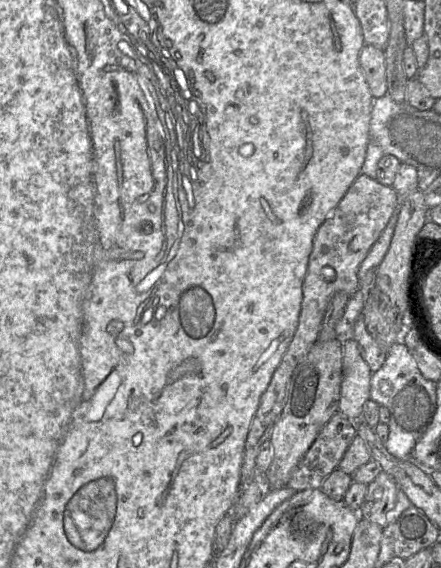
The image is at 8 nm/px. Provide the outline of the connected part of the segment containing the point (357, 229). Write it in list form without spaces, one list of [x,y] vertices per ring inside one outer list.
[[[360,173],[338,205],[318,228],[309,256],[302,286],[302,302],[297,329],[287,351],[274,371],[267,389],[252,419],[247,439],[236,502],[253,481],[256,457],[261,445],[270,439],[286,400],[288,383],[293,371],[311,347],[317,342],[328,304],[335,293],[343,292],[351,297],[359,289],[358,271],[361,262],[386,227],[400,203],[400,196],[392,186],[381,184],[375,178]]]

